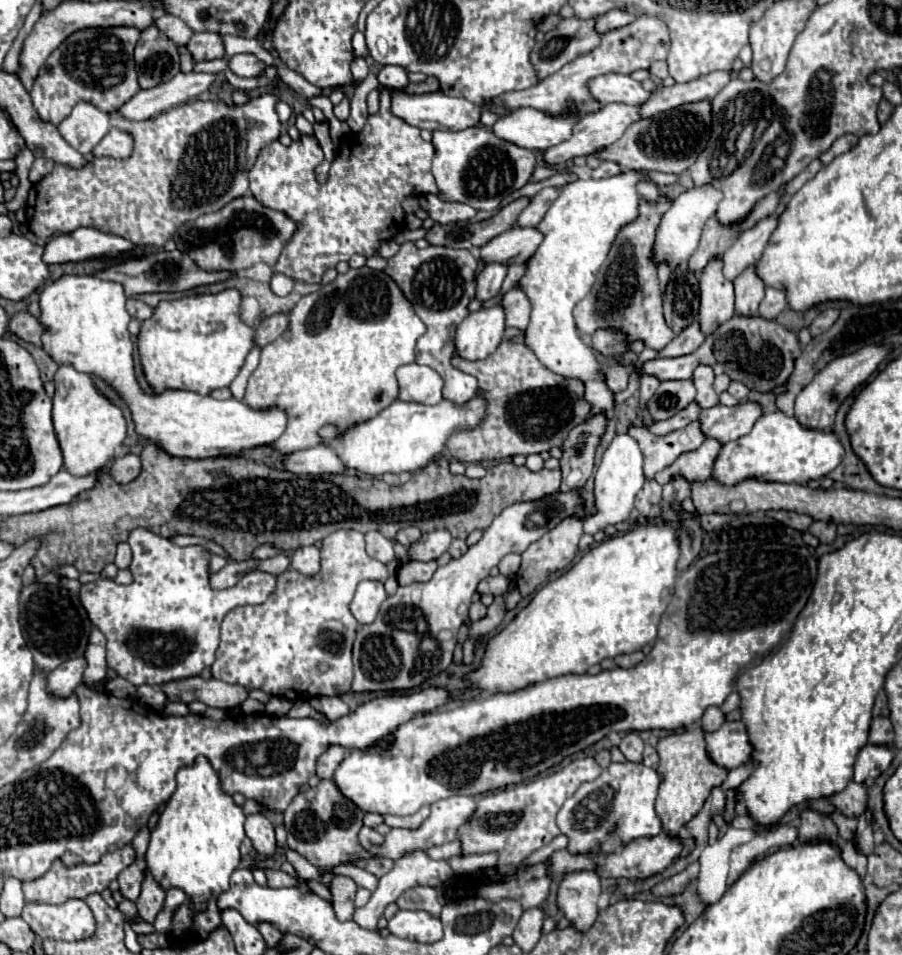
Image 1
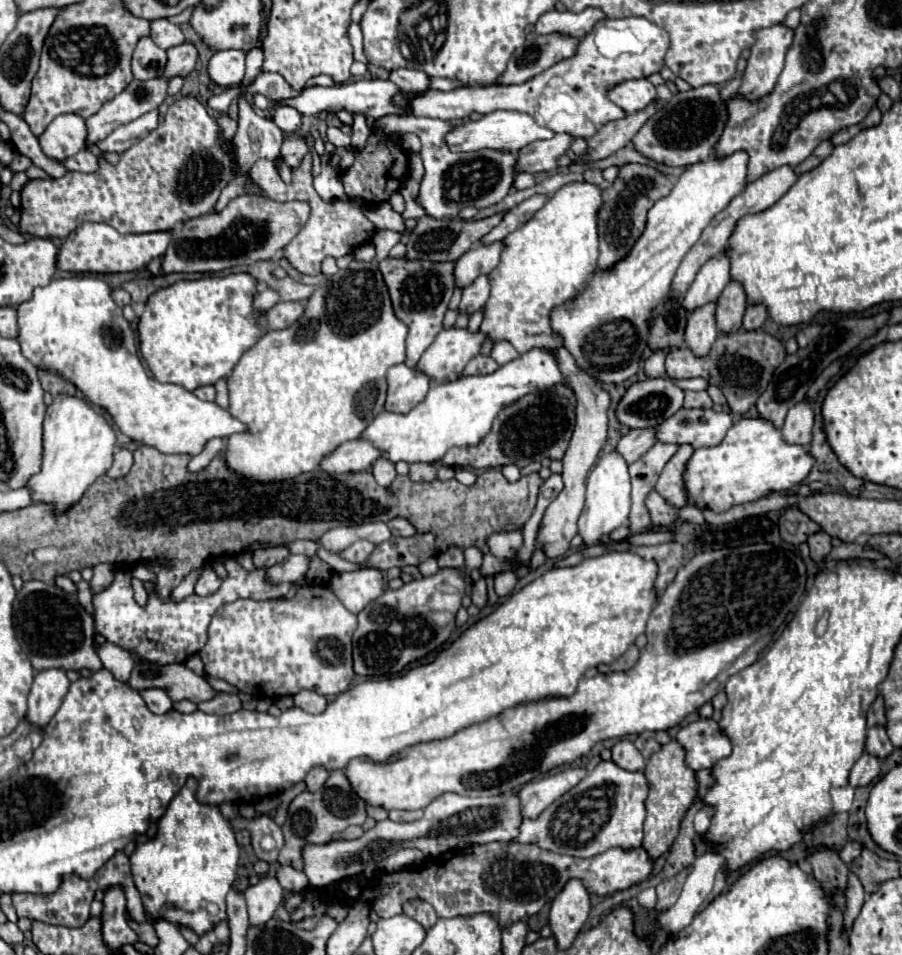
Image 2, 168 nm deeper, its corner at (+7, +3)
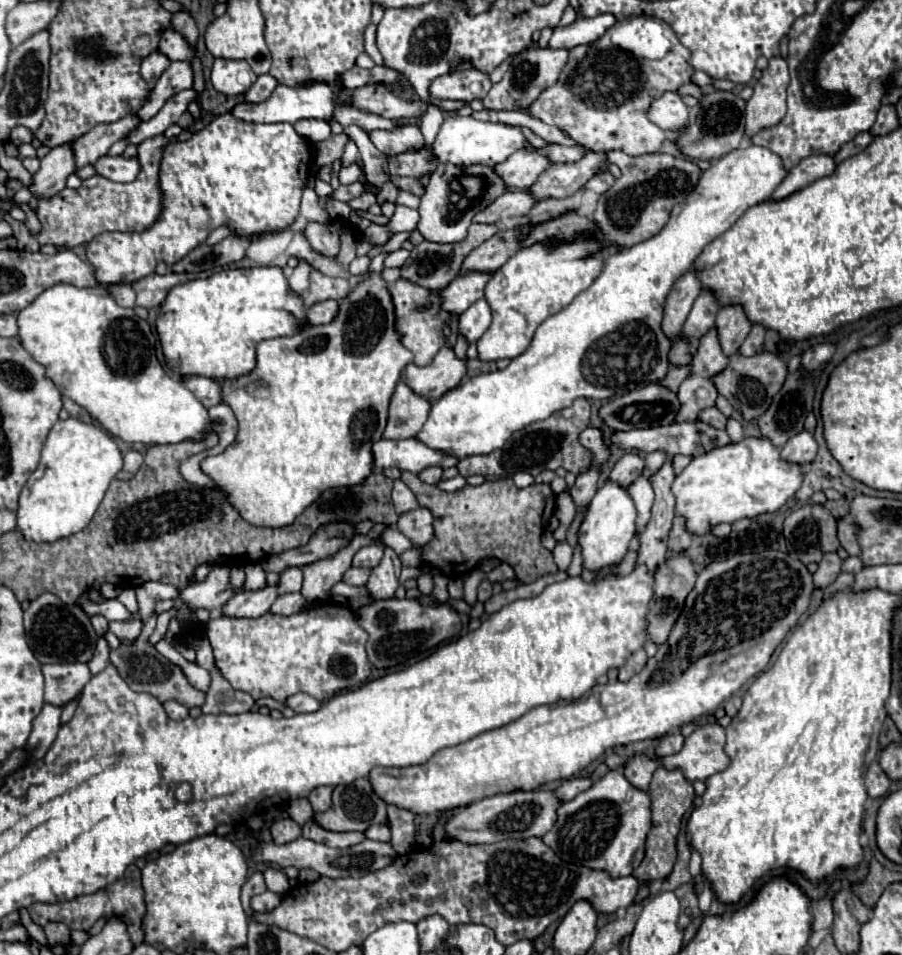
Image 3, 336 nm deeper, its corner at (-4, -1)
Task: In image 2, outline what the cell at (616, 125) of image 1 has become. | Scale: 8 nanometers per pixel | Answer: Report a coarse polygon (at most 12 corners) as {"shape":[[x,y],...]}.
{"shape":[[568,133],[532,141],[516,155],[514,171],[554,171],[574,141]]}

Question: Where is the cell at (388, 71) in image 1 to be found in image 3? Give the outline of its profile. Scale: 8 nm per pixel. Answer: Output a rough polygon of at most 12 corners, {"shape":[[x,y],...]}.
{"shape":[[477,69],[451,71],[429,85],[431,97],[483,99],[491,81]]}

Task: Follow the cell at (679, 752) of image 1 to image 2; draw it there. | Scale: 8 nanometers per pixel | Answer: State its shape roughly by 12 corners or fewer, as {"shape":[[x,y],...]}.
{"shape":[[670,741],[644,769],[642,849],[668,853],[696,797],[684,749]]}

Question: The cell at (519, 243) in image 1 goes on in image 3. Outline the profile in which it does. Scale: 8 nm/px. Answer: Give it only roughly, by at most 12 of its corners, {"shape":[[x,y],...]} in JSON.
{"shape":[[467,271],[441,291],[441,307],[463,313],[493,273]]}

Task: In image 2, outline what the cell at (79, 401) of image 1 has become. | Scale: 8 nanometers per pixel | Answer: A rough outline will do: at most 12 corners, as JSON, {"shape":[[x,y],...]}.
{"shape":[[78,397],[46,409],[32,501],[56,515],[112,467],[116,435]]}

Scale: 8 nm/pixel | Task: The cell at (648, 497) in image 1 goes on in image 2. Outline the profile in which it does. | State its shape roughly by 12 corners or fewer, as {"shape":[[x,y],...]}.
{"shape":[[656,491],[648,495],[648,511],[656,527],[672,525],[678,513]]}

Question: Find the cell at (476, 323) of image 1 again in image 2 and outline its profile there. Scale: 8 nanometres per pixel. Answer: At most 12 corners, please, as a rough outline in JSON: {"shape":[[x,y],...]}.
{"shape":[[444,329],[416,363],[436,383],[456,381],[484,333]]}

